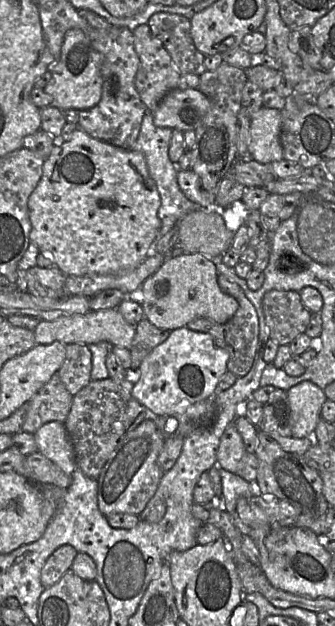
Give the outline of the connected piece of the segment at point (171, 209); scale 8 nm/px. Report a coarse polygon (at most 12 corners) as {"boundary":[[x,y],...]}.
{"boundary":[[148,111],[132,151],[141,152],[161,204],[158,241],[186,214],[212,207],[190,201],[169,158],[173,130]]}

